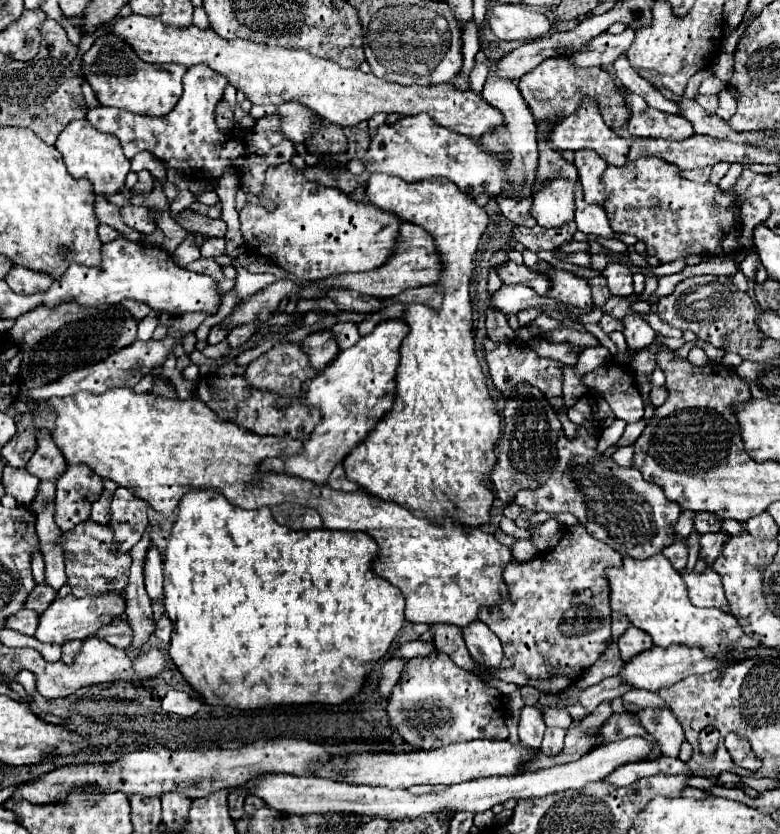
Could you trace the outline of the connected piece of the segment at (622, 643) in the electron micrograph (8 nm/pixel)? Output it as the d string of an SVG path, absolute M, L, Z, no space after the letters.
M626 628L626 632L618 638L618 648L620 648L620 656L622 660L630 660L634 658L638 652L644 652L648 648L652 648L652 640L650 636L646 636L646 632L638 630L638 628Z

